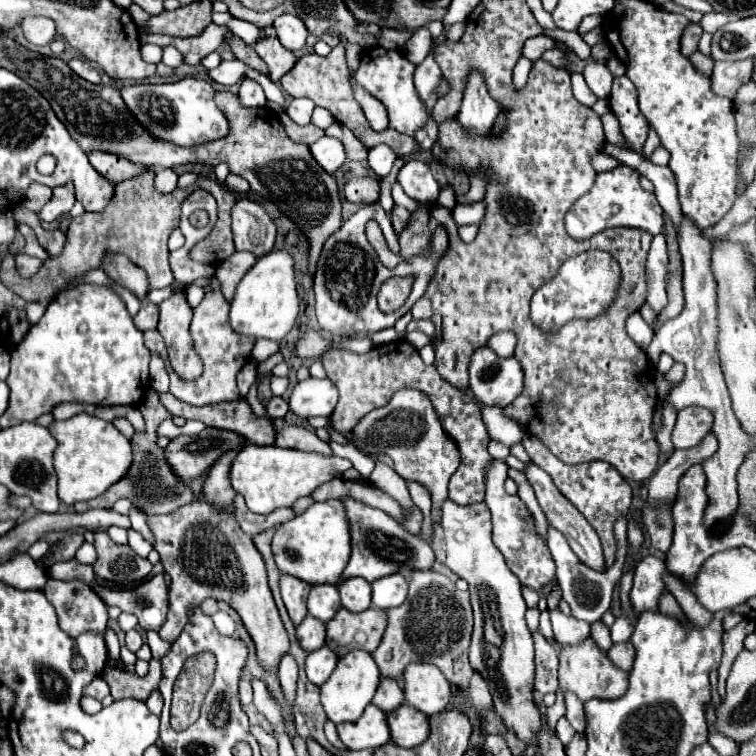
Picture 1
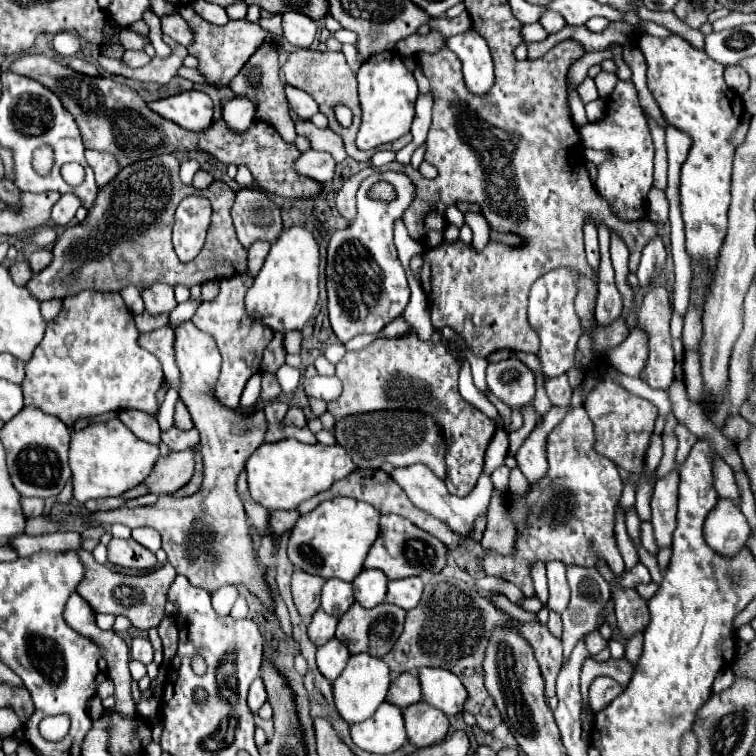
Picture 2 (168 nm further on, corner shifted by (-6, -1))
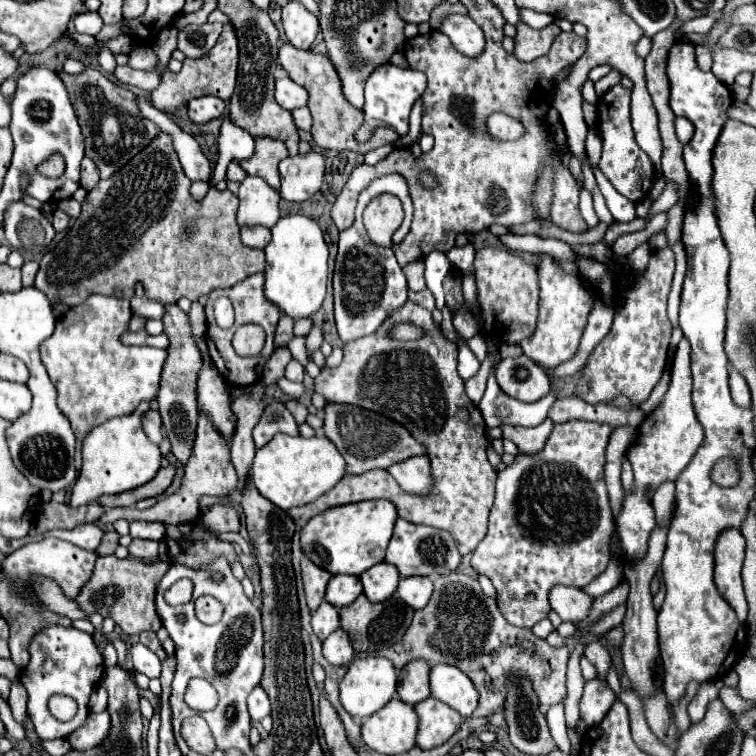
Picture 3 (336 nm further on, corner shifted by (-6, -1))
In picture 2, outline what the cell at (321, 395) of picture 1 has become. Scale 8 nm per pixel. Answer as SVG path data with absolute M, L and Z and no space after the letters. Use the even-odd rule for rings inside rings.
M314 375L310 379L304 379L304 391L310 397L318 397L324 401L332 401L342 393L342 385L338 377L322 377Z

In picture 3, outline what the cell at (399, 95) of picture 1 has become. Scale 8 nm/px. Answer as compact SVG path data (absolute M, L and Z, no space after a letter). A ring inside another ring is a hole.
M384 63L380 67L376 67L370 73L370 77L366 79L366 89L364 89L366 103L362 107L364 123L356 131L354 139L360 143L366 143L372 137L372 131L378 129L380 125L394 129L398 135L406 135L408 133L408 113L410 113L414 101L424 93L424 89L426 89L426 75L420 71L402 69L392 63Z

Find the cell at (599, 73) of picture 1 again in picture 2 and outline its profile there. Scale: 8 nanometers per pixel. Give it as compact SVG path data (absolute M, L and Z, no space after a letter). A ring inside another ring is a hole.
M602 71L594 81L596 81L596 87L598 87L600 97L604 99L604 97L608 97L608 95L612 93L612 89L614 89L614 85L616 85L618 77L616 77L614 73L606 73L606 71Z

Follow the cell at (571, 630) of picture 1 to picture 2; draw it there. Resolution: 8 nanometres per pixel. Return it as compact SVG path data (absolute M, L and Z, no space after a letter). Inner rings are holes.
M594 631L594 633L590 633L590 635L586 637L586 647L588 647L590 655L600 653L600 651L602 651L606 645L608 645L608 641L606 641L606 639L602 639L598 631Z

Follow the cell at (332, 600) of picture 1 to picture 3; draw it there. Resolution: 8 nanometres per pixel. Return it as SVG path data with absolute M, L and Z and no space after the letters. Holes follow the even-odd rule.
M332 575L326 589L326 601L334 607L344 607L356 601L356 597L362 593L362 583L354 575Z

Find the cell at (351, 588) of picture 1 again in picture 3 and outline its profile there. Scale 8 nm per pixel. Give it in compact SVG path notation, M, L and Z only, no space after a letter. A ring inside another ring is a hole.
M378 563L360 575L360 581L364 585L364 595L372 603L388 599L396 591L398 579L400 575L396 567L392 567L390 563Z

